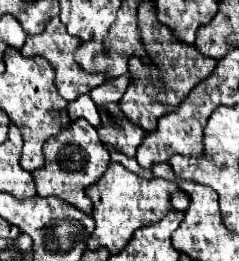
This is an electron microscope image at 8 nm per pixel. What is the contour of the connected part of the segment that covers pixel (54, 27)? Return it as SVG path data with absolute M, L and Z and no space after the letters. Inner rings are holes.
M55 16L47 23L47 27L45 27L43 33L31 35L31 37L25 41L25 45L21 47L21 53L23 53L25 57L35 57L35 55L45 57L45 59L51 63L51 67L55 69L55 85L57 85L57 89L59 89L59 95L61 95L63 99L75 101L79 95L89 93L93 87L107 82L106 76L102 73L88 73L77 67L77 63L75 63L75 59L73 59L73 51L75 51L75 47L77 47L79 43L81 43L81 41L75 39L75 37L71 37L71 35L67 33L67 29L61 25L60 18Z

